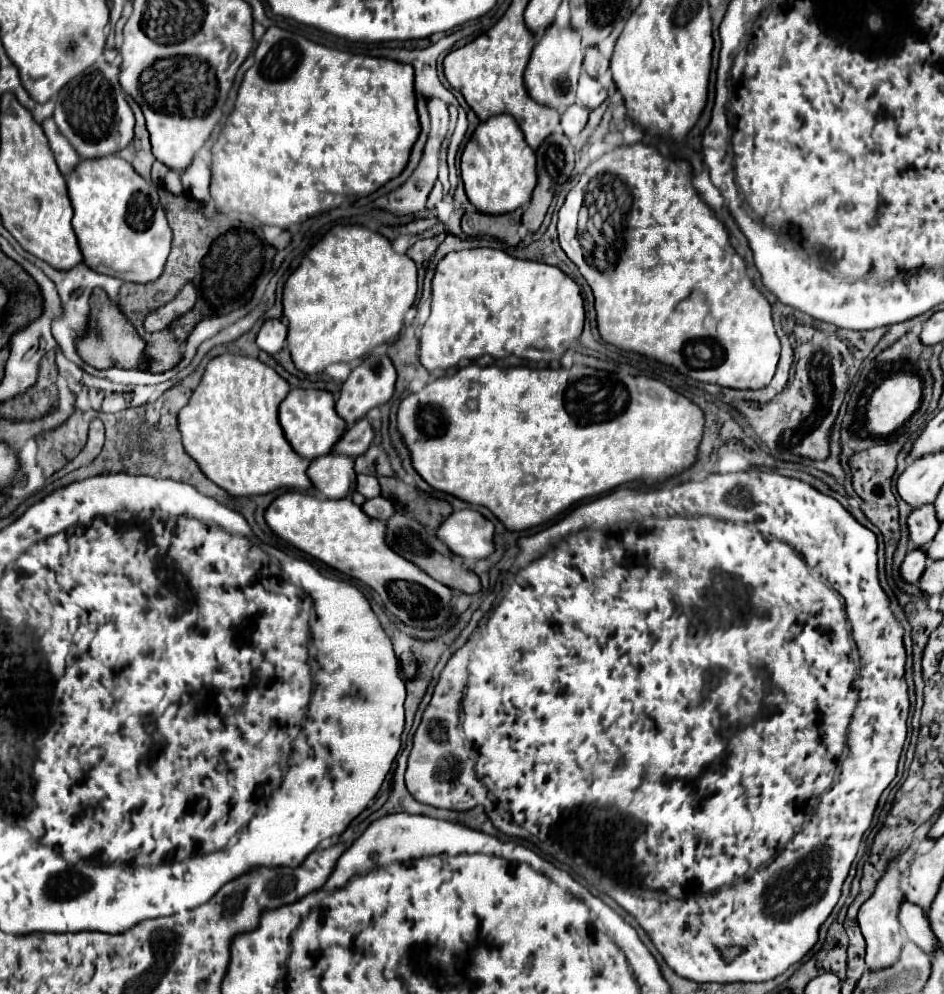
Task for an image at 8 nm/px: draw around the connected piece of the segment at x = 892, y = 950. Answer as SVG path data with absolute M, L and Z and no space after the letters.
M904 852L894 856L888 862L882 878L878 880L874 894L858 910L858 926L866 940L866 968L868 970L880 970L884 966L892 966L898 960L898 954L902 950L904 936L902 936L902 928L898 922L898 912L900 912L900 904L904 902L904 892L900 884L902 884L906 866L908 862L904 860Z

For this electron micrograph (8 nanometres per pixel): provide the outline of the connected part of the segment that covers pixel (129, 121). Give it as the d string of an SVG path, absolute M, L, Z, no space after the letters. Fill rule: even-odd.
M98 62L78 74L78 78L72 78L54 100L54 120L82 158L110 156L122 150L122 146L128 146L130 138L134 138L134 114L118 84L118 68L108 62Z

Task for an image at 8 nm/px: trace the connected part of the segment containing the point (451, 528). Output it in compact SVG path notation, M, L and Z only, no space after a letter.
M476 510L450 514L436 536L460 558L486 558L494 552L494 526Z

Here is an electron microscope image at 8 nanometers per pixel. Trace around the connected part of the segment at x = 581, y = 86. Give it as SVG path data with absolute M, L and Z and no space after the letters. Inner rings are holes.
M582 74L578 80L578 102L586 104L590 110L598 108L608 96L608 90L592 76Z

